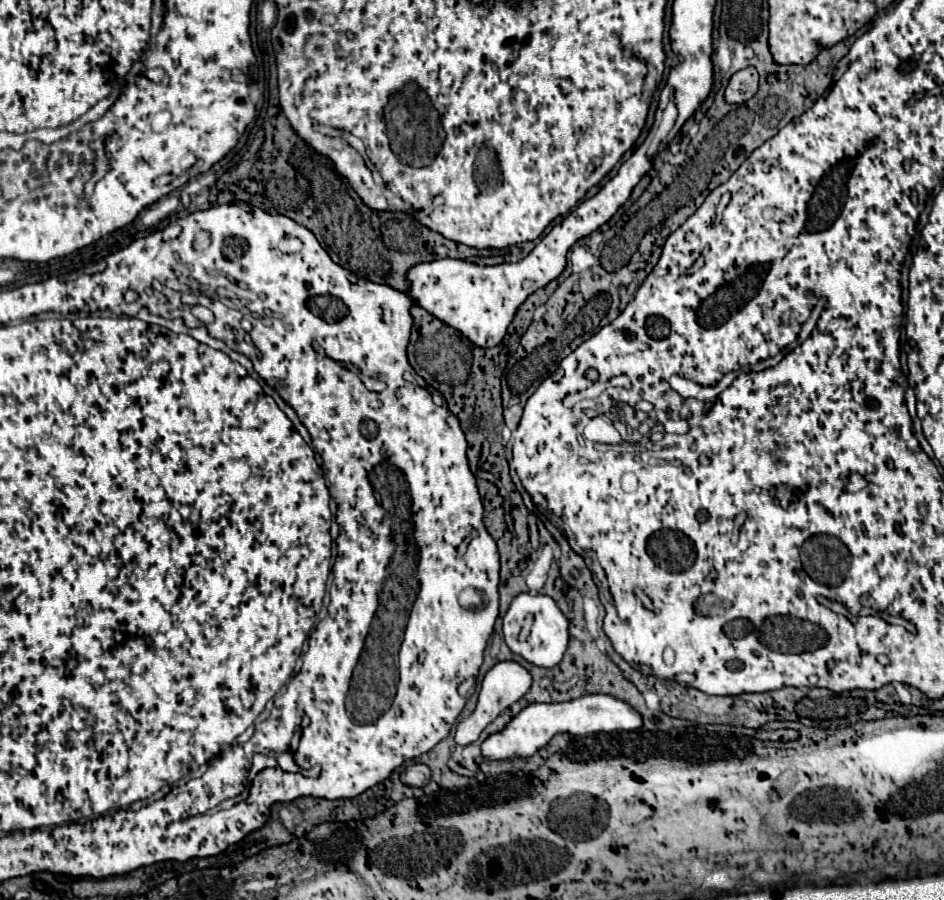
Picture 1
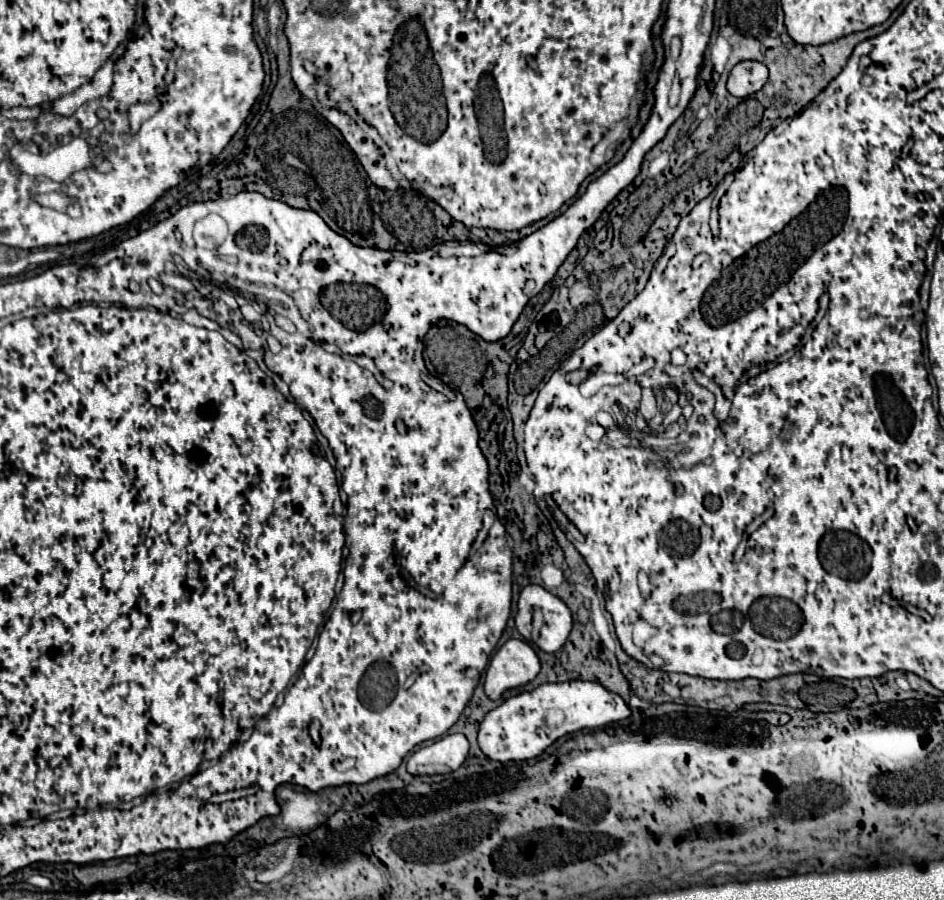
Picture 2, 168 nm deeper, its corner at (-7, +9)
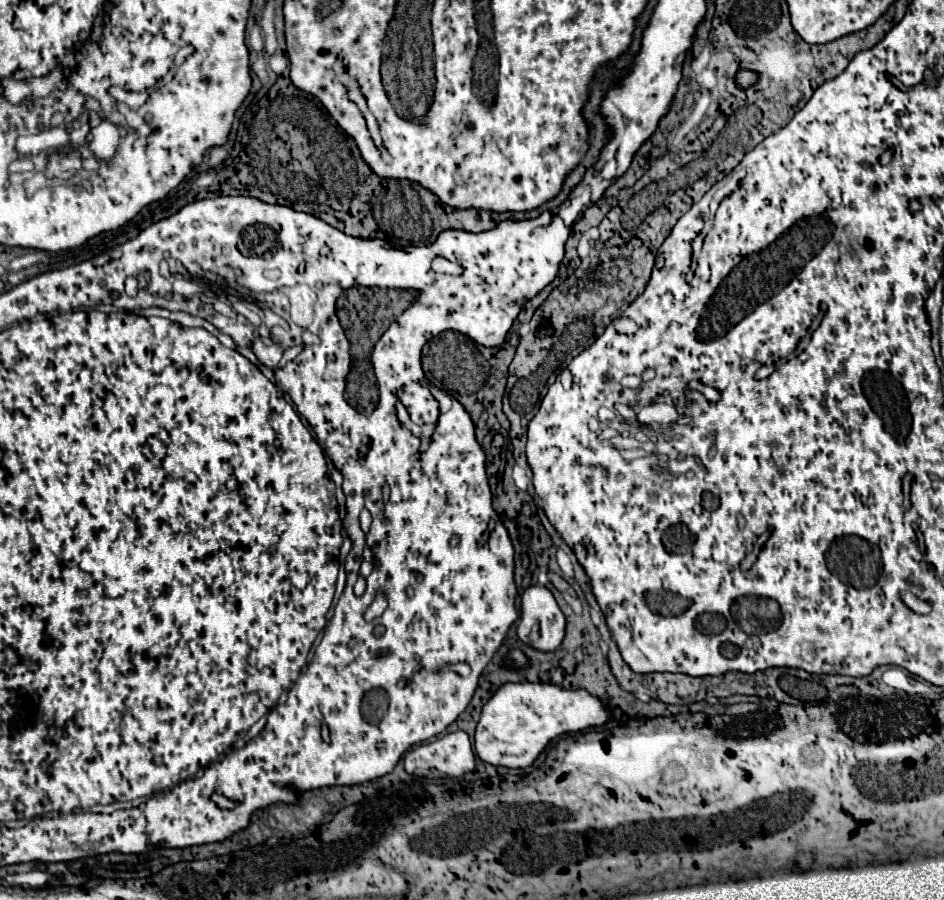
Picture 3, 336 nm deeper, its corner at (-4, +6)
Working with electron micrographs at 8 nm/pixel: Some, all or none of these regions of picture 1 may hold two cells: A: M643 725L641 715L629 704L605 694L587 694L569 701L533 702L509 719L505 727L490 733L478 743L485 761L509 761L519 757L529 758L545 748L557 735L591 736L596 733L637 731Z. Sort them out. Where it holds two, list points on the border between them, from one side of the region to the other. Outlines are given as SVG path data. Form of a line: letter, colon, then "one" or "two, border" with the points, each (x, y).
A: one

